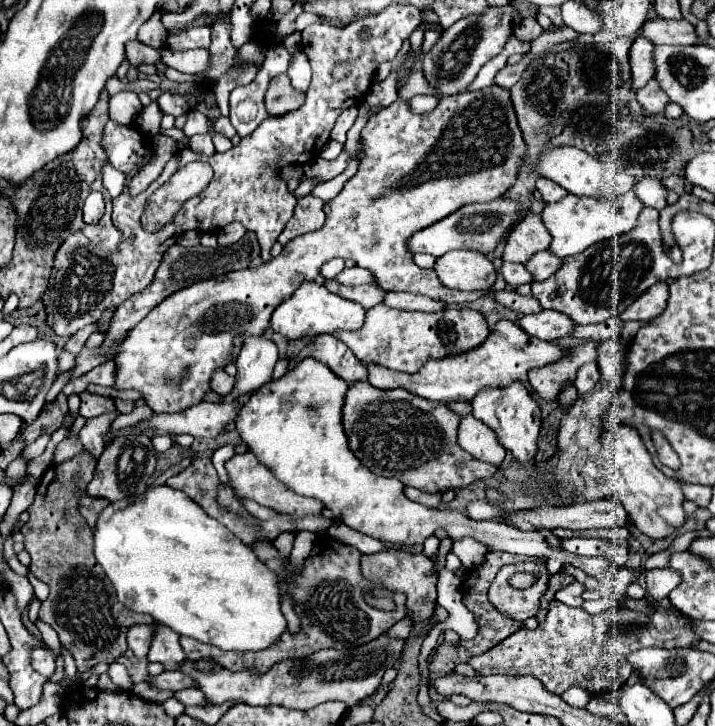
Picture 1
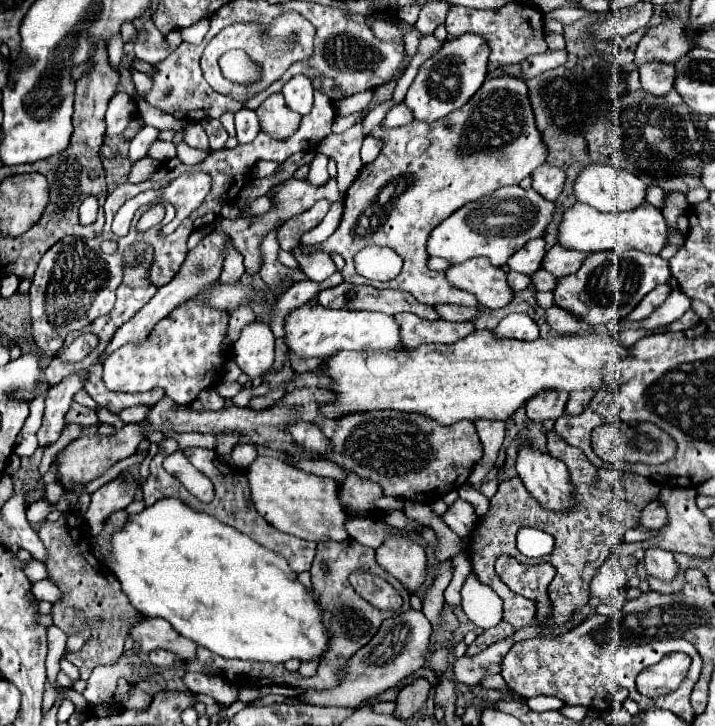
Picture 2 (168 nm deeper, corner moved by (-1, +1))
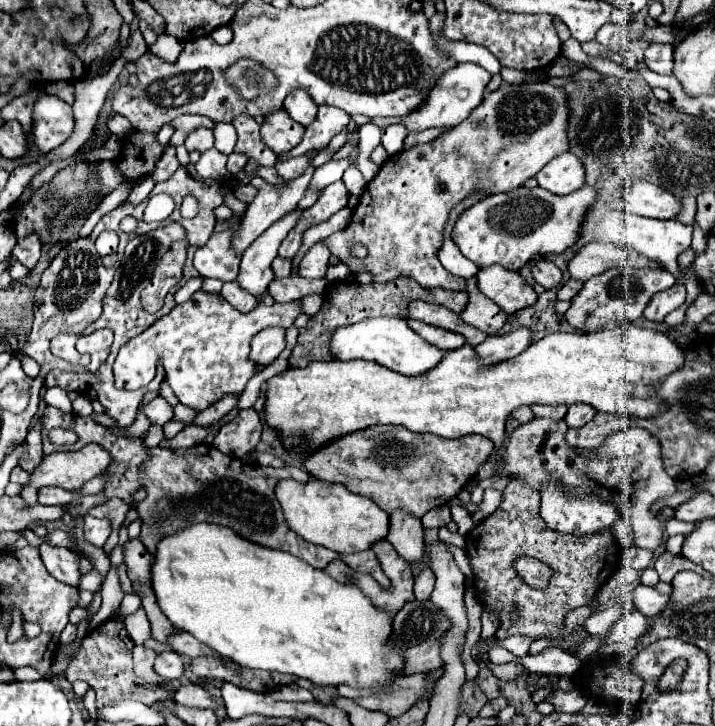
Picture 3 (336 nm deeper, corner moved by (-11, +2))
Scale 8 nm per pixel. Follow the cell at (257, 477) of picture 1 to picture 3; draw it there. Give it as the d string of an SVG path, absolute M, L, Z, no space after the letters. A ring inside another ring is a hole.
M314 477L306 483L296 479L280 479L276 483L276 499L292 531L308 543L316 543L338 553L366 551L372 541L384 539L388 533L388 513L384 513L368 497L348 491L342 483L326 483Z

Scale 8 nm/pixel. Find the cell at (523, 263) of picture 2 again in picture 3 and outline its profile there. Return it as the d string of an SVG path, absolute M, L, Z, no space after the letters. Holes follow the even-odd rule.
M534 257L532 259L532 277L544 289L552 289L552 287L558 287L560 285L562 271L552 261L548 261L544 257Z

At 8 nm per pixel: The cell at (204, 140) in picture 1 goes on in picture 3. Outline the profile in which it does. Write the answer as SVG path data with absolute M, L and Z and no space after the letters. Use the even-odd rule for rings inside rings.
M200 127L200 129L196 129L196 131L192 131L188 135L188 139L186 139L184 145L186 145L188 151L200 151L200 153L204 153L204 151L208 151L208 149L214 147L214 133L212 133L212 129Z

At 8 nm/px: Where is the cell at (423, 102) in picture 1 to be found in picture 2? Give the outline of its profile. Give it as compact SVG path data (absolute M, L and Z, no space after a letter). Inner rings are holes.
M398 104L394 106L382 120L382 128L396 128L396 126L402 126L402 124L408 124L412 122L412 112L404 106L404 104Z

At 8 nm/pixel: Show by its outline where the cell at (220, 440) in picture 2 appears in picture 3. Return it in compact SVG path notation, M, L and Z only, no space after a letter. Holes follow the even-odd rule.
M242 409L230 423L226 423L214 437L214 447L226 455L242 459L254 451L262 435L262 419L256 409Z

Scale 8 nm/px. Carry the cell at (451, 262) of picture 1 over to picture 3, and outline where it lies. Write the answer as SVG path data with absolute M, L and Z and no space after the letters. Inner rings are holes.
M498 265L480 269L476 281L478 281L478 289L496 305L500 305L502 311L506 313L524 309L532 305L538 297L536 291L526 283L526 279L520 273L508 271Z

